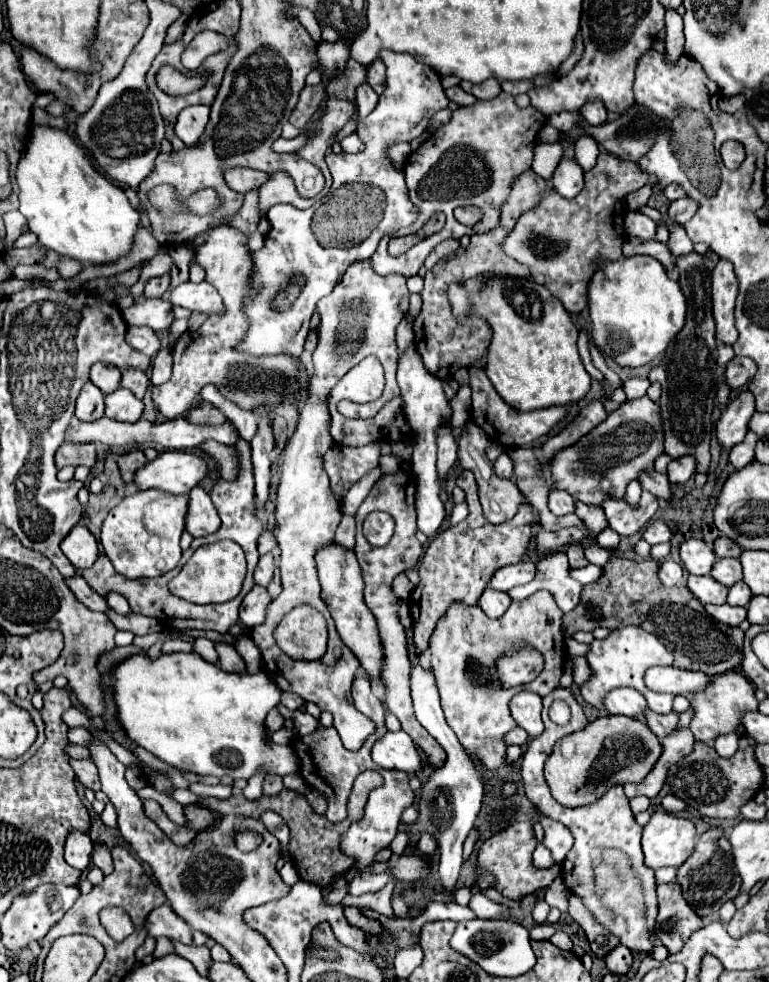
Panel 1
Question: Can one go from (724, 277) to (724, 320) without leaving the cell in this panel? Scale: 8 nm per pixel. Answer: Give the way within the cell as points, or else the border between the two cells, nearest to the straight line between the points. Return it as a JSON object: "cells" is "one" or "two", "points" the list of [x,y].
{"cells":"one","points":[[719,319]]}

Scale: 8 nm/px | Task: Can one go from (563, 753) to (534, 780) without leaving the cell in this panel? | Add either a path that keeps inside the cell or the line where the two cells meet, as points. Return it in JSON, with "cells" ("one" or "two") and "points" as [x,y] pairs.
{"cells":"two","points":[[589,723],[583,730],[578,730],[558,740],[552,754],[546,760],[544,776],[554,800],[568,808],[594,805],[613,787],[623,785]]}

